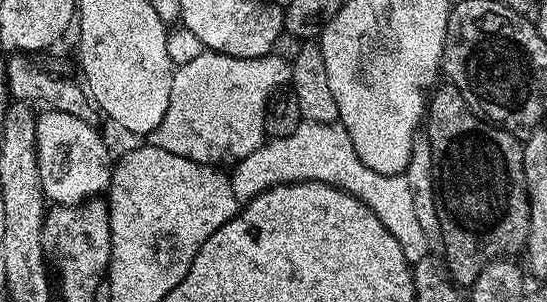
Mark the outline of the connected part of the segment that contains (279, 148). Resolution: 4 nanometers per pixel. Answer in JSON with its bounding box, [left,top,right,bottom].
[229,123,431,263]

